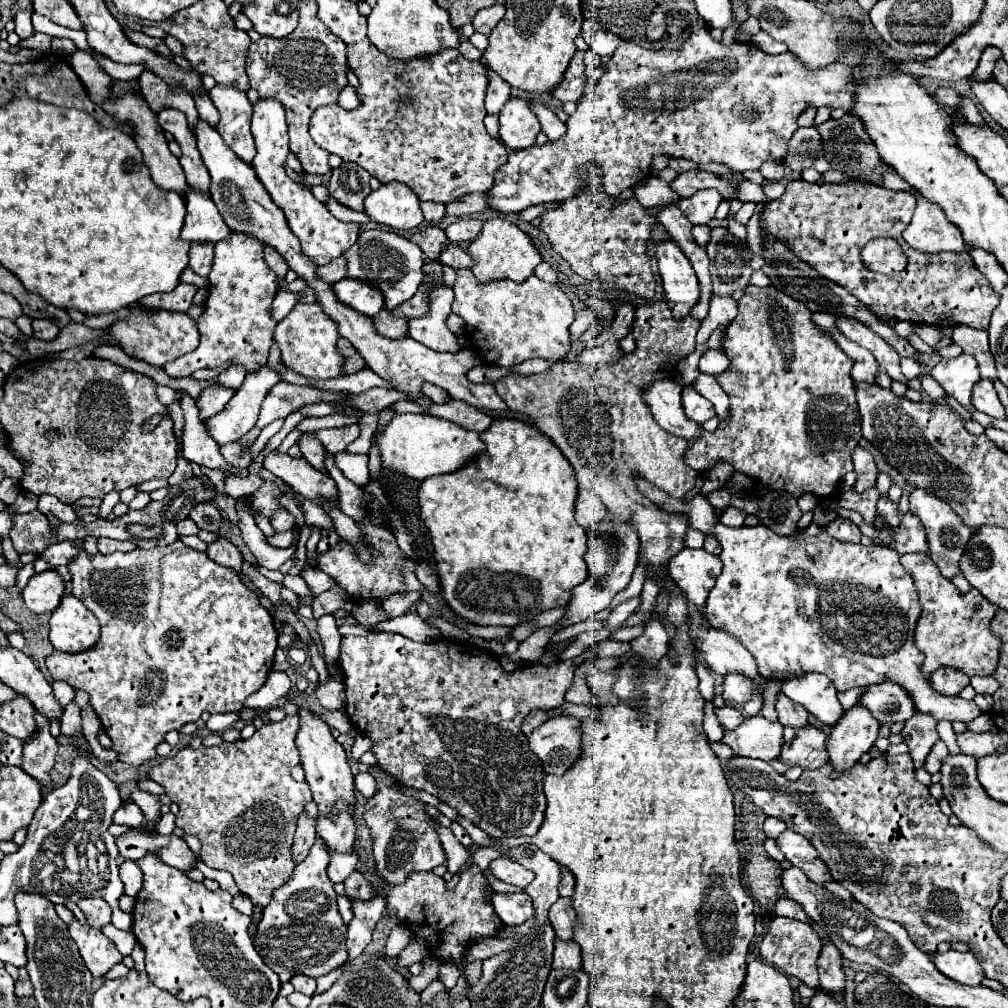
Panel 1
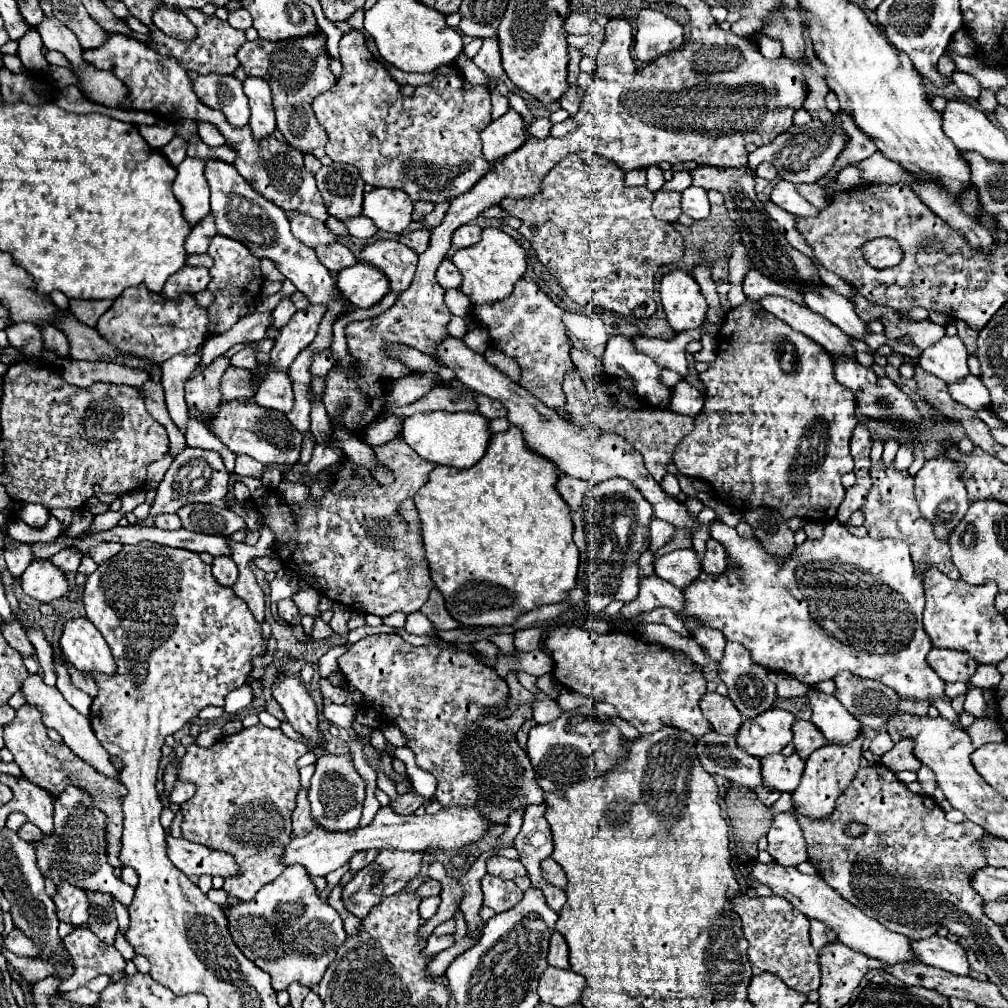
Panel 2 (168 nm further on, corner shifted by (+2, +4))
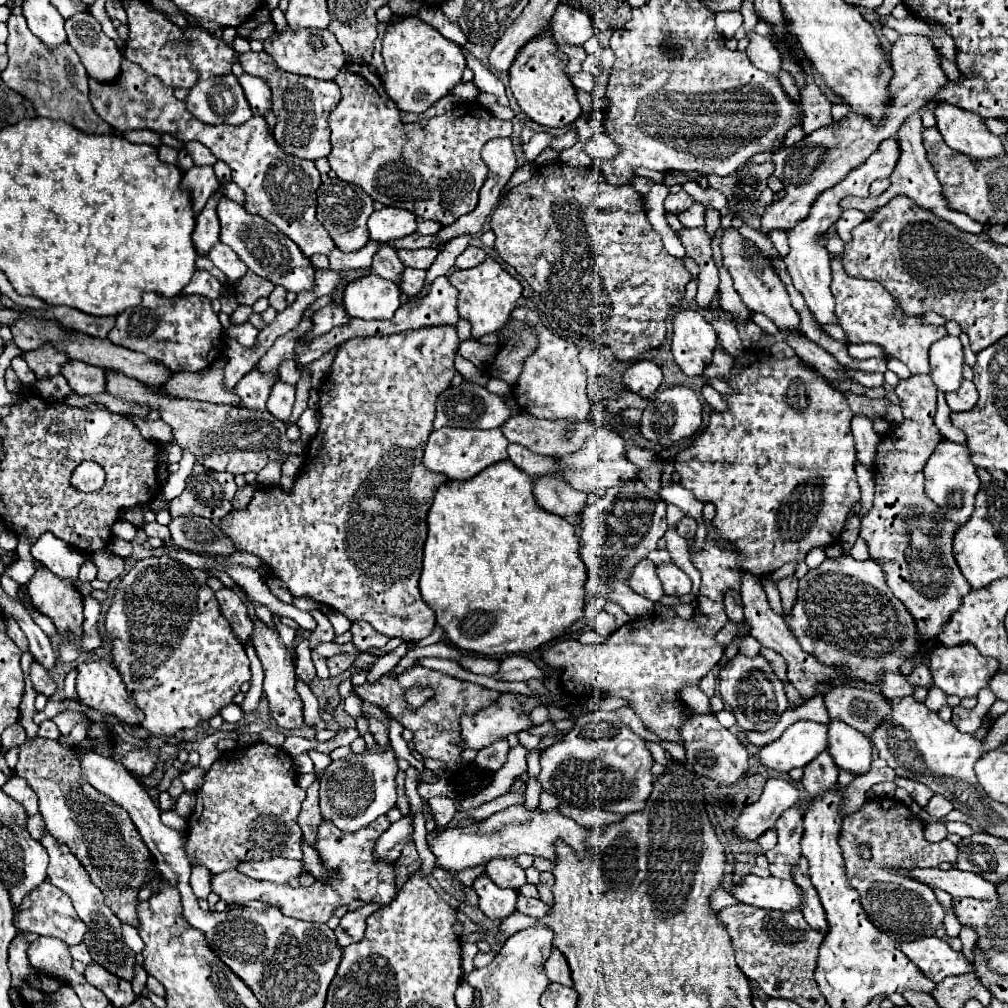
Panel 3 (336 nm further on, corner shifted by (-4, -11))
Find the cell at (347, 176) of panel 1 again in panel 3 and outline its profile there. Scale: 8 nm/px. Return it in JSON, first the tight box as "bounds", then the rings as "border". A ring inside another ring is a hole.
{"bounds":[316,178,374,252],"border":[[[328,178],[318,188],[318,212],[316,212],[316,216],[322,222],[322,226],[328,230],[328,234],[332,236],[334,244],[344,252],[360,250],[370,242],[366,220],[372,212],[374,212],[374,200],[356,184],[350,184],[350,182],[338,180],[338,178]]]}

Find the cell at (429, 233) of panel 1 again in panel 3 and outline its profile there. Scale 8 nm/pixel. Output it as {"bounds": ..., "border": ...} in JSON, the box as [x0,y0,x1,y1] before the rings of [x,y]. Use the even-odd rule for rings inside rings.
{"bounds":[398,248,438,270],"border":[[[422,248],[422,250],[398,250],[398,256],[402,260],[404,266],[412,266],[412,268],[422,268],[428,270],[430,264],[434,262],[434,258],[438,256],[436,248]]]}

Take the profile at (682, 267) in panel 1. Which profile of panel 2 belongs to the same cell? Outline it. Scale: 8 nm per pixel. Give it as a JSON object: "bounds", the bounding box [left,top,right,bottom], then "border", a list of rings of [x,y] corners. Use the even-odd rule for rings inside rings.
{"bounds":[660,269,708,331],"border":[[[676,269],[666,273],[660,281],[660,297],[666,321],[674,331],[698,329],[706,321],[708,303],[688,273]]]}

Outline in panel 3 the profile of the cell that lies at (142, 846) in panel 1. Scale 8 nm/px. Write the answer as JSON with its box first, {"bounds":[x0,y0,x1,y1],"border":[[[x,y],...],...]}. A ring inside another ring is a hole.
{"bounds":[212,816,396,922],"border":[[[380,816],[374,820],[374,824],[356,830],[352,834],[342,834],[332,822],[322,822],[318,830],[318,842],[316,850],[328,870],[328,884],[316,882],[310,888],[290,888],[286,884],[272,884],[272,882],[262,882],[262,880],[250,880],[248,876],[242,876],[234,870],[226,870],[220,874],[212,874],[212,892],[218,894],[226,904],[246,904],[250,900],[260,900],[266,904],[278,906],[286,916],[294,916],[300,920],[308,922],[328,922],[328,918],[334,914],[338,906],[348,906],[352,900],[360,898],[364,902],[378,902],[382,906],[390,904],[396,886],[394,886],[394,868],[386,864],[378,864],[372,860],[372,846],[378,840],[378,836],[390,826],[390,820],[386,816]],[[338,868],[340,874],[334,876],[330,870]]]}

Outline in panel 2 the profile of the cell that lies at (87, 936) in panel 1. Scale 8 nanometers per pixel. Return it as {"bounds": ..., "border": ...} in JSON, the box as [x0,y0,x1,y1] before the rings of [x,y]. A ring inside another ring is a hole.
{"bounds":[58,927,126,993],"border":[[[76,927],[74,933],[64,939],[64,947],[74,961],[75,971],[72,979],[60,983],[58,990],[62,993],[85,986],[96,975],[112,975],[126,967],[126,961],[116,947],[104,945],[90,929],[84,927]]]}

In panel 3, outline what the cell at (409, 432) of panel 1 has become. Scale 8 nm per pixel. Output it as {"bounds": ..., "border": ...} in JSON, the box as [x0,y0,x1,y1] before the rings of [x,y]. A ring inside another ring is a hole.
{"bounds":[424,426,508,480],"border":[[[444,426],[440,430],[432,430],[432,434],[428,436],[424,444],[424,466],[428,466],[432,472],[446,474],[450,480],[470,480],[486,466],[506,460],[508,458],[506,446],[508,440],[502,436],[500,430],[476,430],[476,428],[462,430]]]}

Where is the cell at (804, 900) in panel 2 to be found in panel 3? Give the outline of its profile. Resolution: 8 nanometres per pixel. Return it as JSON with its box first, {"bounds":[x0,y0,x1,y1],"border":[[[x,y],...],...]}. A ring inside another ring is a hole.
{"bounds":[730,874,802,910],"border":[[[748,874],[742,884],[736,884],[736,888],[730,892],[734,898],[738,898],[744,904],[752,904],[758,908],[768,910],[802,910],[802,888],[798,888],[792,880],[780,880],[780,878],[760,878],[754,874]]]}

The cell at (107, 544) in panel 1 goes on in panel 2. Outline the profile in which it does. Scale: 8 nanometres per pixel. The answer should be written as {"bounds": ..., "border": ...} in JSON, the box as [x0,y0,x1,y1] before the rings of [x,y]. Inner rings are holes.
{"bounds":[88,543,122,563],"border":[[[100,543],[88,551],[88,557],[92,557],[96,563],[104,563],[110,557],[114,557],[118,551],[122,551],[120,543]]]}

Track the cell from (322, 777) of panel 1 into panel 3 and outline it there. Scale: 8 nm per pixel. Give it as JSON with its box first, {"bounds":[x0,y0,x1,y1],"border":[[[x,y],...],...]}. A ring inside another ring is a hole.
{"bounds":[252,620,304,728],"border":[[[256,620],[254,622],[254,632],[252,632],[252,642],[254,642],[254,648],[258,652],[258,658],[264,666],[264,694],[268,698],[268,704],[270,704],[270,716],[276,720],[278,726],[282,728],[292,728],[294,726],[302,726],[304,724],[304,716],[302,716],[302,710],[304,710],[304,704],[294,688],[296,684],[296,672],[294,672],[294,662],[292,662],[292,656],[290,652],[286,650],[282,638],[278,636],[276,630],[272,630],[270,626],[266,626],[264,622]]]}

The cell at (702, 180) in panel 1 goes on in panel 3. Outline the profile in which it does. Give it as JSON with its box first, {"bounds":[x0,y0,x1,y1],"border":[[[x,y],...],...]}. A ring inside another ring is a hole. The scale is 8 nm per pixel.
{"bounds":[708,154,772,210],"border":[[[756,154],[742,170],[734,172],[732,176],[720,178],[710,174],[708,186],[720,190],[726,196],[728,208],[744,210],[746,206],[754,206],[754,202],[760,198],[768,176],[772,176],[772,170],[772,154]]]}

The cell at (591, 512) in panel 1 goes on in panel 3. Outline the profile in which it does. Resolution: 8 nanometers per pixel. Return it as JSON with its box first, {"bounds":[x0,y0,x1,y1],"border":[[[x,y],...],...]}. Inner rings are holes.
{"bounds":[534,476,588,516],"border":[[[540,476],[534,484],[534,498],[536,502],[558,516],[576,516],[586,508],[588,496],[566,486],[556,476]]]}

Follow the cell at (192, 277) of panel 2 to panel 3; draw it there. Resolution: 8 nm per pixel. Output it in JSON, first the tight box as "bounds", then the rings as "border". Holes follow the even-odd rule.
{"bounds":[182,270,222,300],"border":[[[196,270],[188,286],[184,286],[182,294],[198,294],[214,300],[214,298],[220,298],[220,290],[222,290],[222,284],[212,274]]]}

